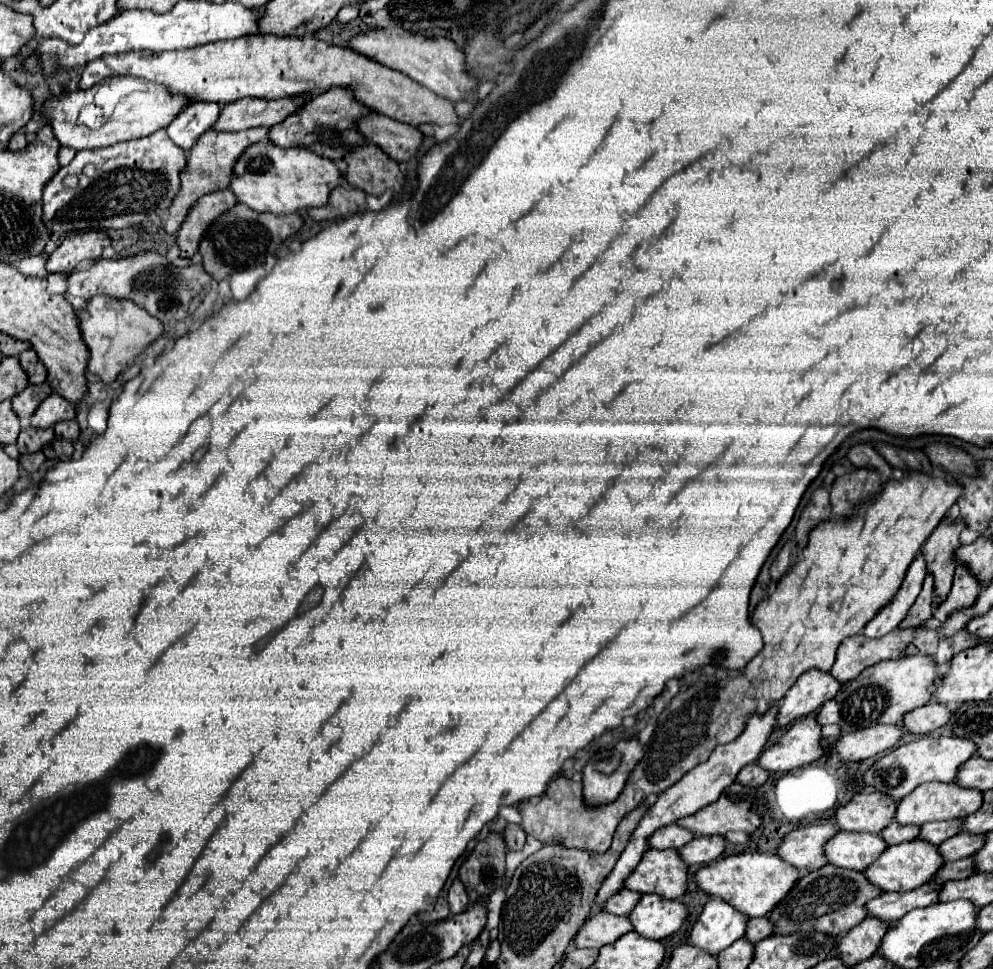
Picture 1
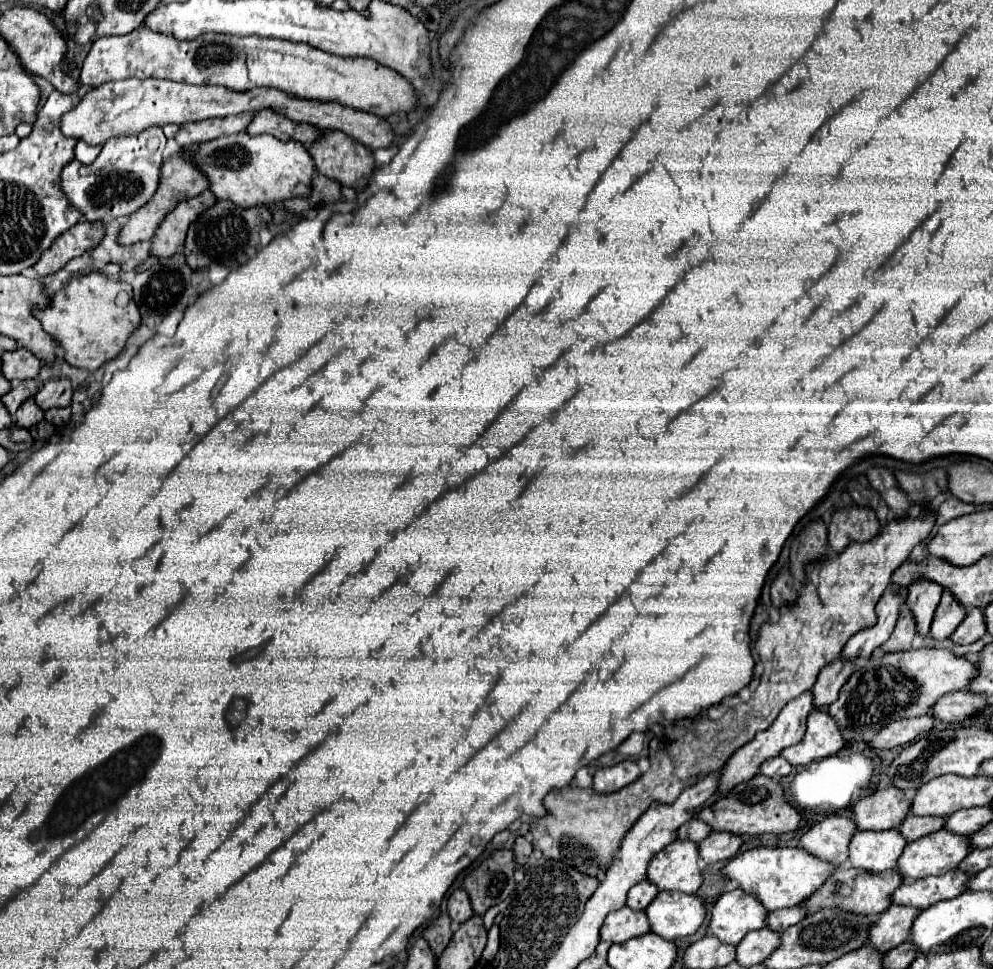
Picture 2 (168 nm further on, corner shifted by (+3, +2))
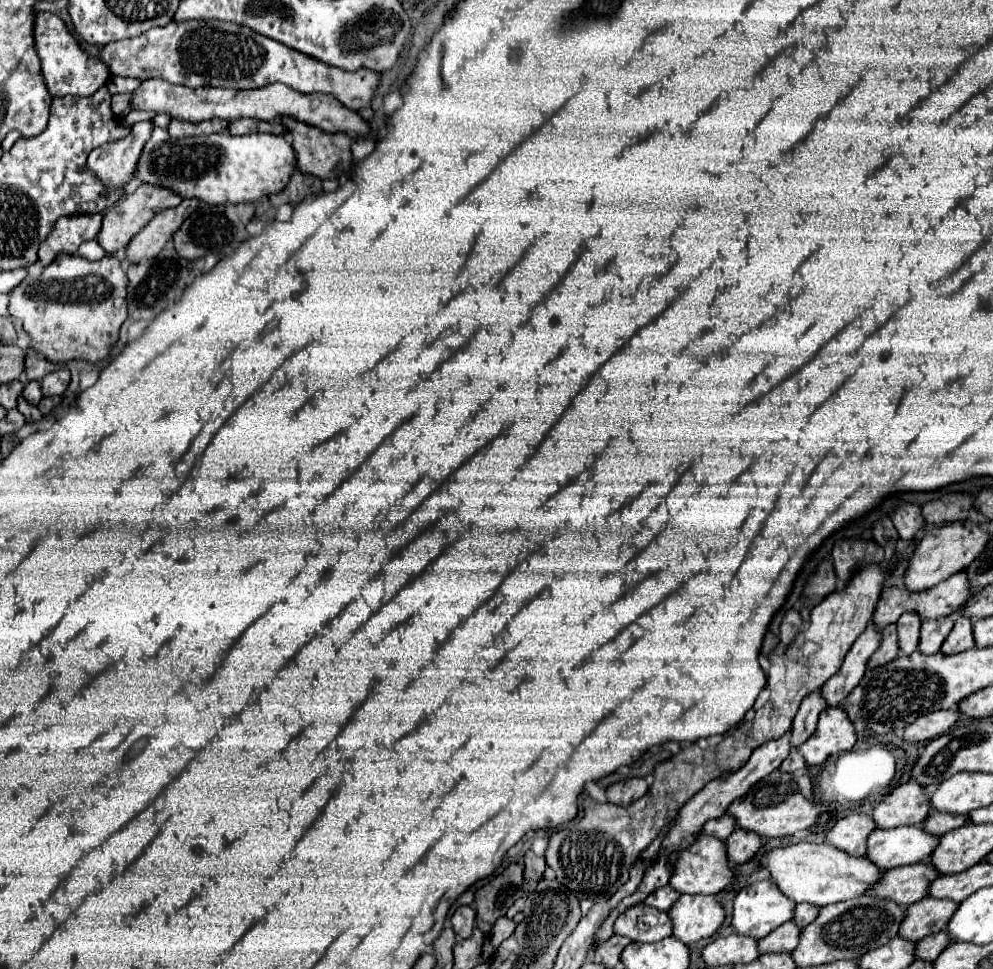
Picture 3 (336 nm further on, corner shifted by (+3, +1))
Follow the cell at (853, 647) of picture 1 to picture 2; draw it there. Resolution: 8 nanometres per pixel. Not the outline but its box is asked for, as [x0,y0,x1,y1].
[813,658,857,708]

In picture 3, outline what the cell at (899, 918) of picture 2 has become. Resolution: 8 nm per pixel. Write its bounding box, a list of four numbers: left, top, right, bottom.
[899,897,959,941]

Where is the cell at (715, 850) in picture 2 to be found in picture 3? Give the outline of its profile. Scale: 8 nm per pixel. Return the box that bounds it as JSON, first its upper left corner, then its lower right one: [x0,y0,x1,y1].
[725,827,765,865]

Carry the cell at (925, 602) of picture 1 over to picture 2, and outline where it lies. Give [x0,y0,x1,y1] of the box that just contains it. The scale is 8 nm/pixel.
[881,606,917,652]

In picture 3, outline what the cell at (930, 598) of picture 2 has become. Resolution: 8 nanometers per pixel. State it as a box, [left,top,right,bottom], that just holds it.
[897,615,921,655]

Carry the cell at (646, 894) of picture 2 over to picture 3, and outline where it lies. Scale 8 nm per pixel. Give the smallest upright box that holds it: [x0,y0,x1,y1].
[645,885,681,911]

